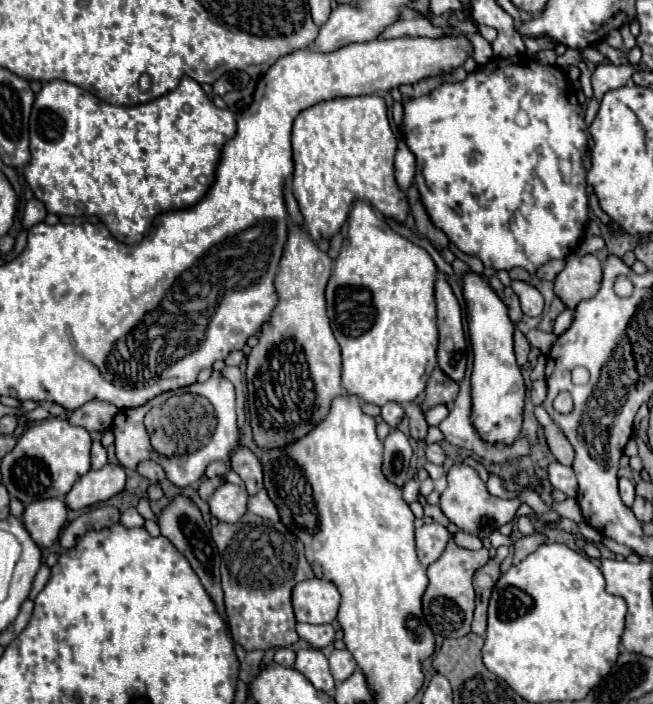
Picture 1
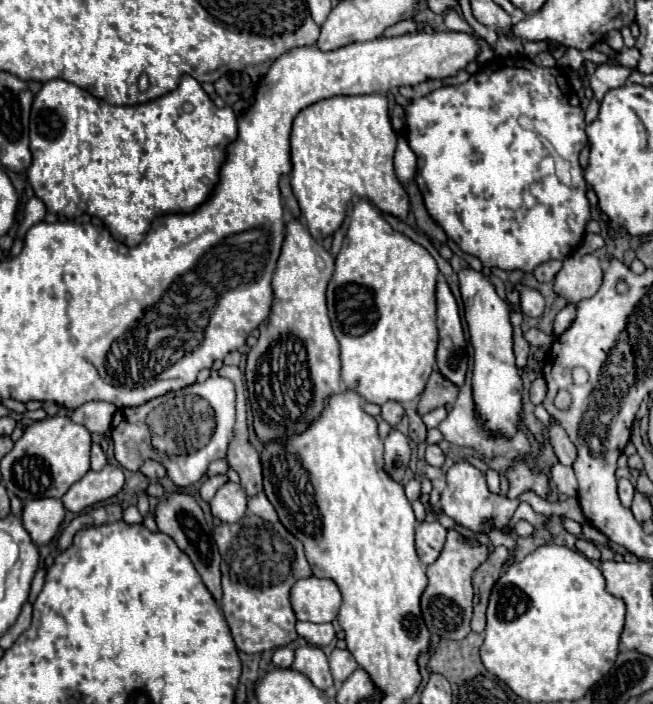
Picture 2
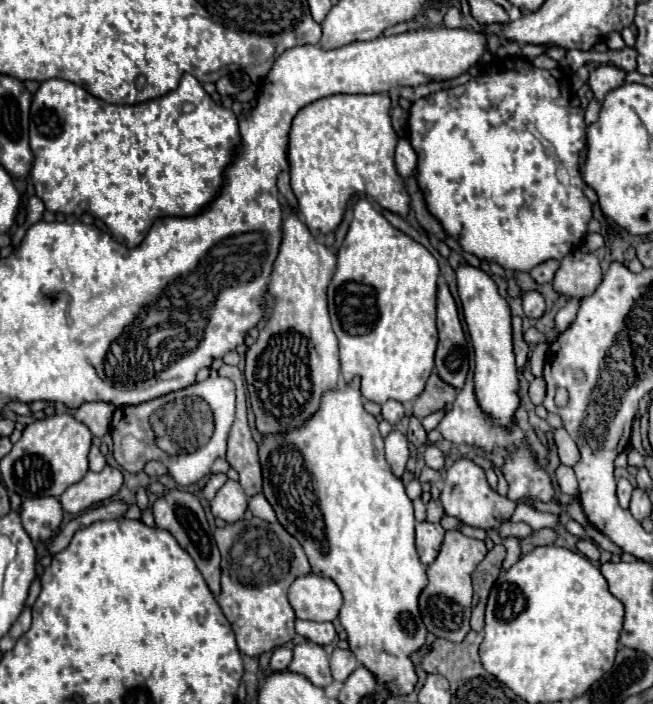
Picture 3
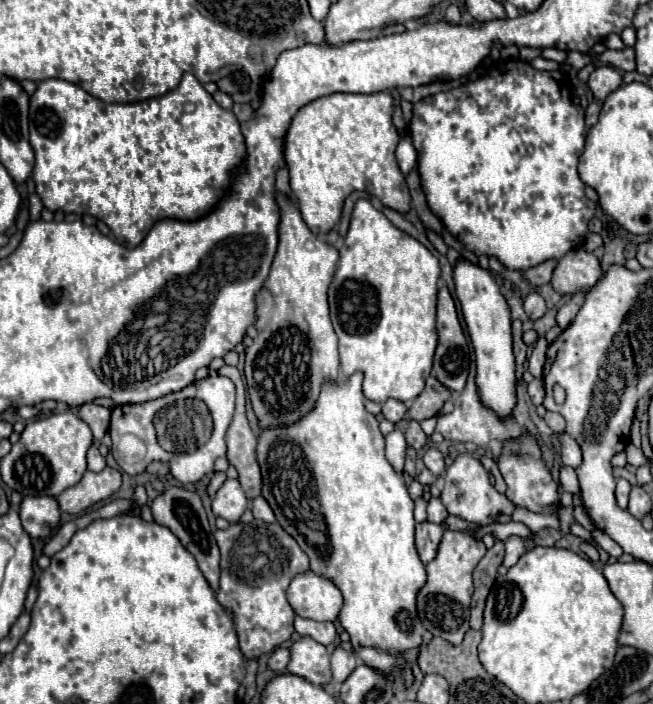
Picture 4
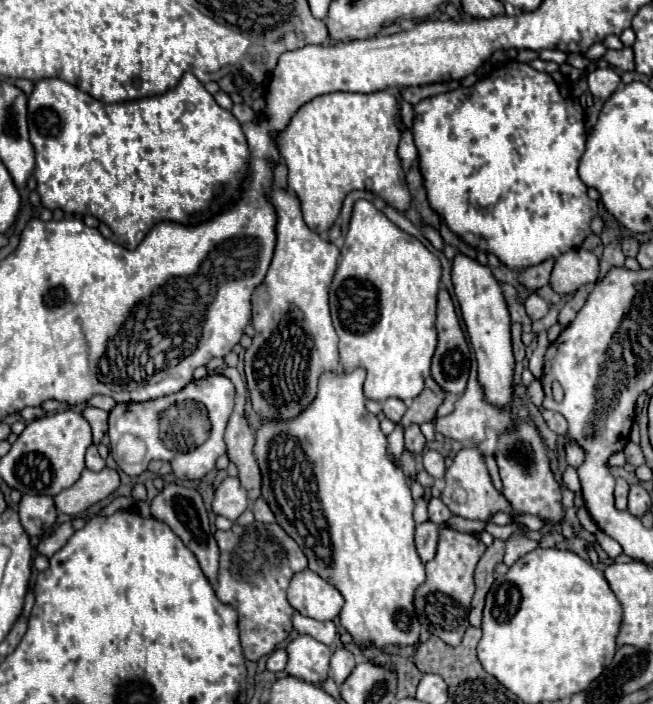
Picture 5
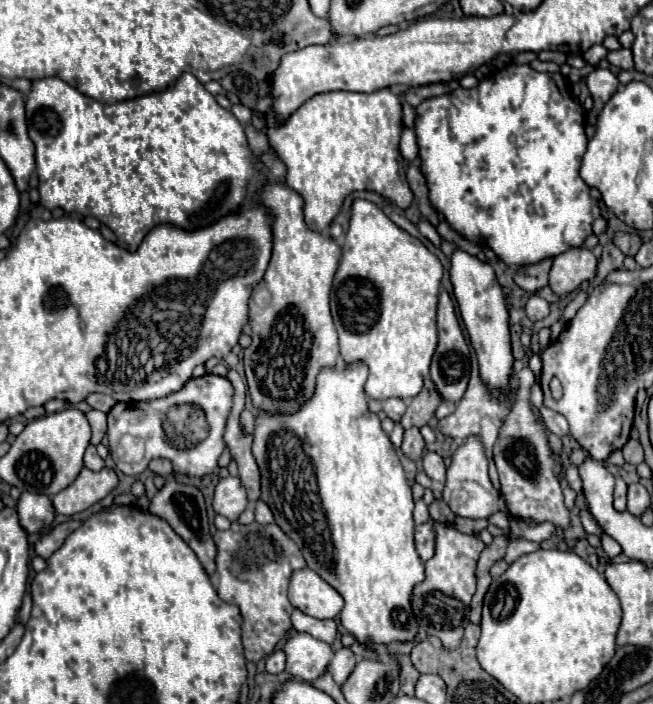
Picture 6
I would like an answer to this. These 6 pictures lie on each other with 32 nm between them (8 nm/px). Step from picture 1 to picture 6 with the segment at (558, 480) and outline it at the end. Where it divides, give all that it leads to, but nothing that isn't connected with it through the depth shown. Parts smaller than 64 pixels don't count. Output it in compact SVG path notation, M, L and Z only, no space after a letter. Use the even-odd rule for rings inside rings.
M570 464L568 470L566 470L566 480L568 484L580 494L582 492L582 480L580 480L580 474L578 474L578 466L576 464Z

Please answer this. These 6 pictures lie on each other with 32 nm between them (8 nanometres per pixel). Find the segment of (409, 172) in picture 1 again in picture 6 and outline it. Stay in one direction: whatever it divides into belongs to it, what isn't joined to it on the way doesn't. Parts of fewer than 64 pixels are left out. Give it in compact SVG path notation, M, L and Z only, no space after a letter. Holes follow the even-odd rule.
M404 128L402 138L400 138L400 152L406 162L418 158L418 144L416 144L416 134L410 128Z

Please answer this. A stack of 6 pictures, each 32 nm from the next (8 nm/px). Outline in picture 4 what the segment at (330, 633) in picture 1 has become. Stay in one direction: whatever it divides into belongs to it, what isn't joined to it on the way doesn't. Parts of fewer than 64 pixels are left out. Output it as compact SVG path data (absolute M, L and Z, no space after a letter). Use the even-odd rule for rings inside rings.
M302 616L294 618L294 630L300 636L310 636L324 646L332 644L334 638L336 638L336 628L334 628L332 622L316 622L316 620L308 620L308 618L302 618Z

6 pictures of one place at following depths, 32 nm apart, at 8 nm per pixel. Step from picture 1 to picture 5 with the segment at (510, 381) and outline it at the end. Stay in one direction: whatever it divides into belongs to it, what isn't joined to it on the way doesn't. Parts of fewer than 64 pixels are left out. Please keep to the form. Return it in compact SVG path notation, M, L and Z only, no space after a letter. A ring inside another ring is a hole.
M456 254L452 260L452 282L454 282L454 294L460 304L462 320L466 324L472 348L476 352L478 380L484 388L486 400L496 404L498 408L506 408L510 406L512 400L514 356L510 342L510 314L506 300L502 296L502 288L496 282L490 266L484 266L466 254Z

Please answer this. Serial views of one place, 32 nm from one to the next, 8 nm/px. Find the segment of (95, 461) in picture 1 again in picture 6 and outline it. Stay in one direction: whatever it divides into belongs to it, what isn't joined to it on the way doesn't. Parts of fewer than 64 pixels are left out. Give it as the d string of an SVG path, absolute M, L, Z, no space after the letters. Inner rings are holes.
M88 446L88 448L86 448L84 466L90 468L90 470L102 470L102 468L104 468L104 460L96 454L96 448L94 448L94 446Z

